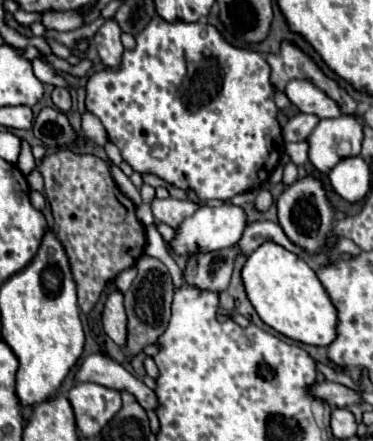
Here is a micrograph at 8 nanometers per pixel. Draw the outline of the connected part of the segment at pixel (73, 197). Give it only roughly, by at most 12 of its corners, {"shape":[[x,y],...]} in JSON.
{"shape":[[42,160],[58,238],[90,312],[144,254],[146,230],[108,164]]}

